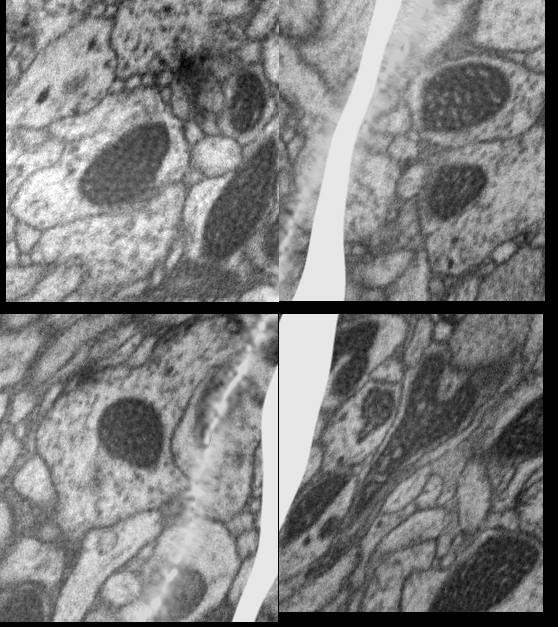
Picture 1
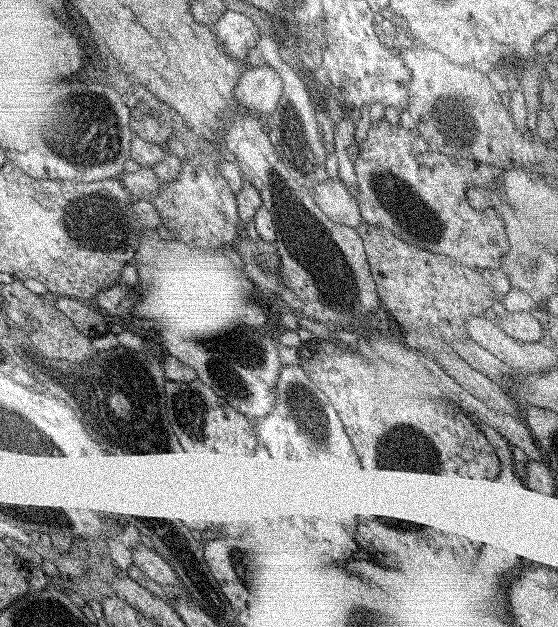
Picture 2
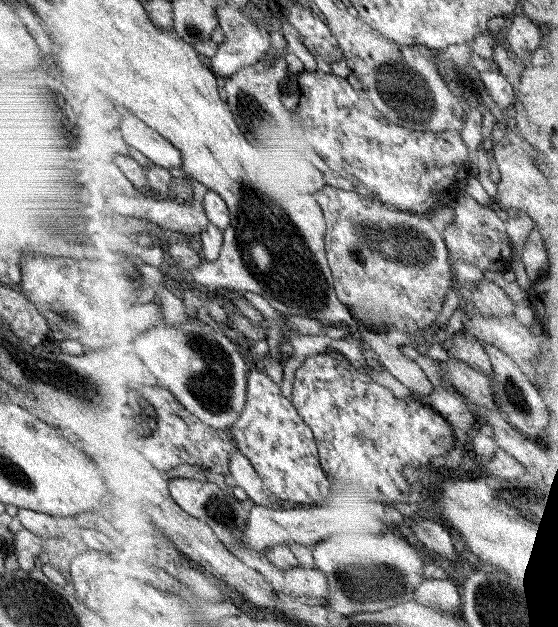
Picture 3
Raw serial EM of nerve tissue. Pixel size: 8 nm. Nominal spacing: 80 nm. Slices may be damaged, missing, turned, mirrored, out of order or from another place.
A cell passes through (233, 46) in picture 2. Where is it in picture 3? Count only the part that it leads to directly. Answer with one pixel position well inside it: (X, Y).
(195, 16)

